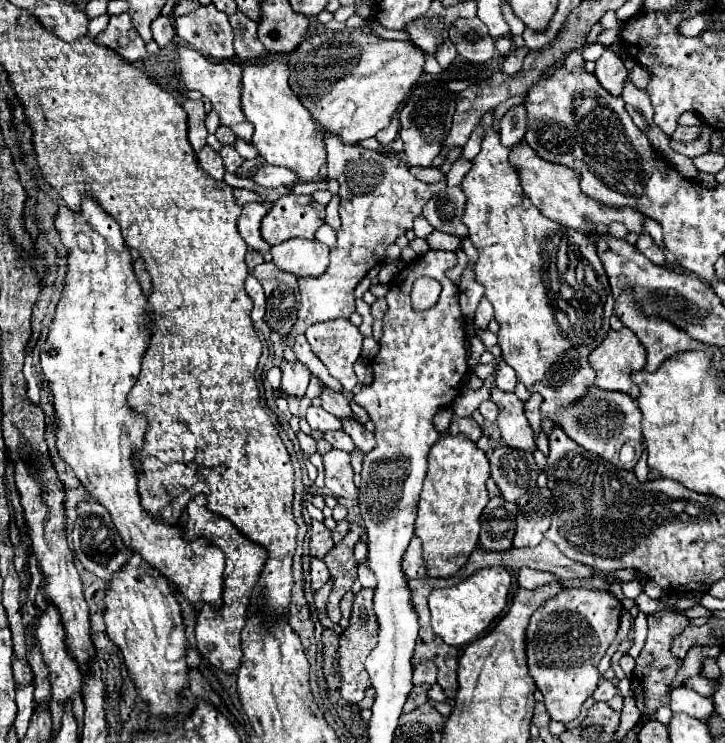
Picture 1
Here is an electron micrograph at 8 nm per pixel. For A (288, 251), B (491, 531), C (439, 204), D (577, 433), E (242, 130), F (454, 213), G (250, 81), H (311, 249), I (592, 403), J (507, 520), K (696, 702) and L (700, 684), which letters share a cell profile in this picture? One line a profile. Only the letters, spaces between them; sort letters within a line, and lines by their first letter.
A H
B J
C F
D I
E
G
K
L

